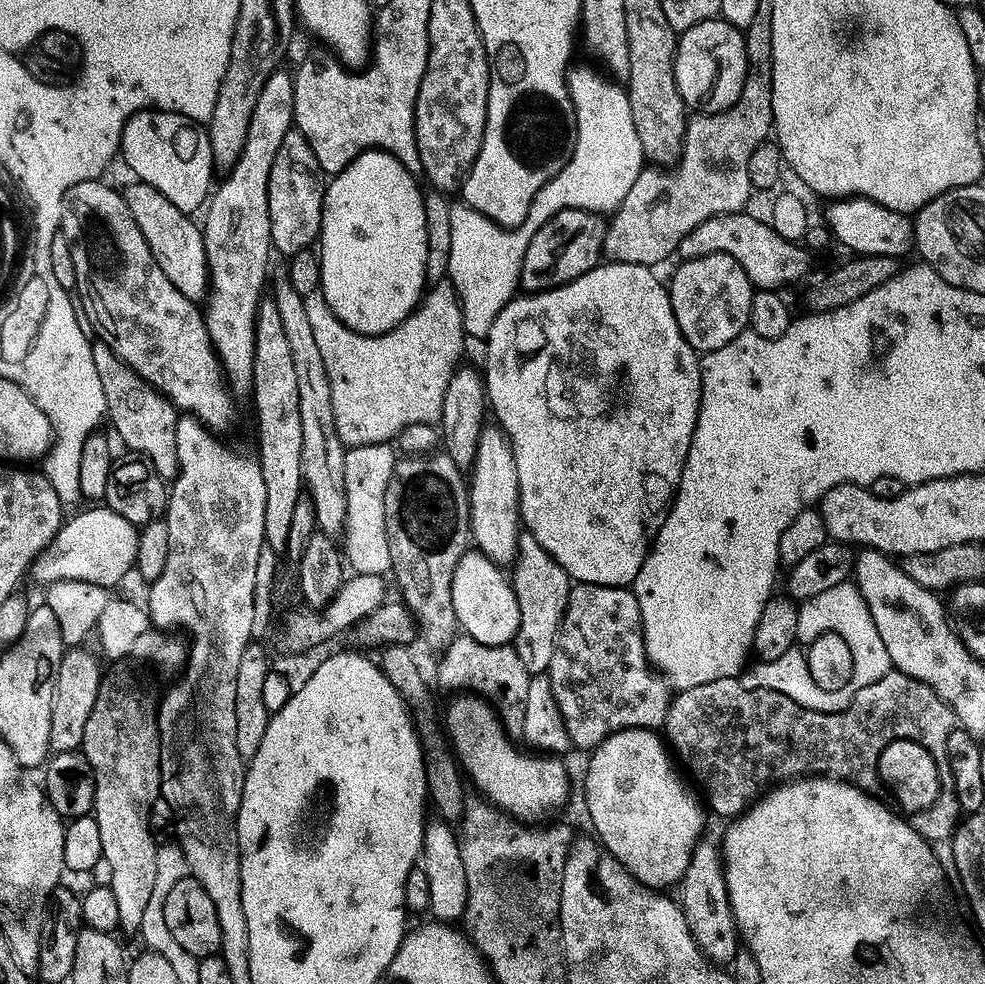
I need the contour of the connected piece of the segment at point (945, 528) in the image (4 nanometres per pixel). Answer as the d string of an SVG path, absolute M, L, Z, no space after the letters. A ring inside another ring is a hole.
M947 476L927 480L924 484L905 487L897 496L875 496L871 487L862 484L839 484L818 501L818 511L825 524L827 535L833 541L849 546L876 548L893 558L910 554L926 554L930 550L942 550L945 546L958 546L956 537L956 477Z

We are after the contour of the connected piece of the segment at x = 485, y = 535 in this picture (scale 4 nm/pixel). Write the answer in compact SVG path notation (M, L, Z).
M486 426L480 432L476 447L476 461L470 469L468 489L470 506L470 540L479 551L495 564L508 566L516 559L516 547L522 531L520 518L520 491L514 466L512 444L499 426Z

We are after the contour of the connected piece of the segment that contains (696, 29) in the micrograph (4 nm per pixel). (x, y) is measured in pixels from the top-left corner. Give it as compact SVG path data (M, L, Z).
M723 18L698 22L679 33L674 58L674 80L685 105L700 114L725 112L742 94L750 75L744 32Z

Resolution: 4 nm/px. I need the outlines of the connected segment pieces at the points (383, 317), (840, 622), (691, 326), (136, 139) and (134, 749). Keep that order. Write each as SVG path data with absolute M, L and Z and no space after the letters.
M369 148L350 166L346 166L341 172L335 173L327 181L324 189L324 209L322 210L322 222L320 223L320 235L318 237L318 255L320 259L321 278L319 291L324 293L326 302L332 313L350 330L367 336L377 336L383 332L394 330L410 313L416 309L426 291L426 210L424 209L424 192L416 185L417 177L398 158L388 152L381 152L378 148Z
M852 582L831 586L830 590L803 601L799 609L796 638L801 645L812 644L822 634L833 632L838 634L838 638L846 641L846 646L850 646L850 654L854 658L854 671L850 676L850 682L844 688L830 691L830 696L824 696L824 700L830 700L830 713L841 713L853 702L855 694L866 686L873 685L892 670L886 646L878 634L878 626L874 626L874 618L870 618L870 610L855 583Z
M706 254L702 258L694 258L677 263L676 273L672 281L667 281L670 306L674 310L674 318L678 322L678 330L690 342L690 346L698 354L718 350L718 346L726 346L726 342L734 342L738 334L742 334L749 327L751 318L751 300L754 293L750 278L746 270L730 254Z
M157 108L135 112L124 127L120 152L136 175L133 177L139 183L154 186L158 194L166 194L178 210L196 214L205 207L214 188L214 165L207 131L197 121L177 112L159 112Z
M149 630L146 634L142 634L142 638L138 638L138 642L134 642L134 650L132 655L111 665L112 669L103 673L100 689L98 690L98 698L94 702L94 710L90 710L90 718L86 722L86 734L82 745L82 753L88 760L89 766L92 768L94 780L94 796L92 812L97 820L99 837L102 838L102 856L111 865L111 888L114 890L114 899L118 905L118 922L120 923L119 931L139 933L142 926L142 916L145 913L146 906L149 905L150 894L153 893L154 874L157 869L155 862L155 854L158 847L157 837L153 836L152 829L148 827L150 822L150 810L154 806L156 800L161 799L160 794L160 731L156 725L156 716L158 713L158 705L162 699L162 688L156 685L156 672L173 672L179 673L183 669L187 659L188 650L185 641L179 640L179 635L169 634L164 630Z

